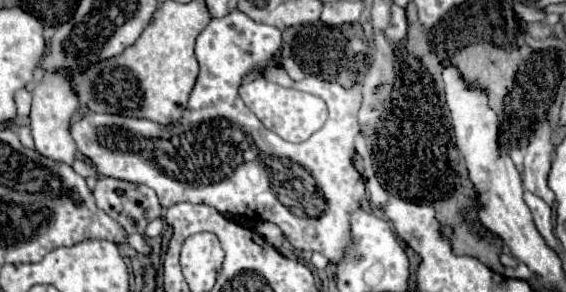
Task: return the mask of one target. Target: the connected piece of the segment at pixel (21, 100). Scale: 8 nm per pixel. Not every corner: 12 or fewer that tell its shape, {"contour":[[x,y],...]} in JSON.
{"contour":[[28,90],[16,92],[18,116],[30,114],[32,94]]}

